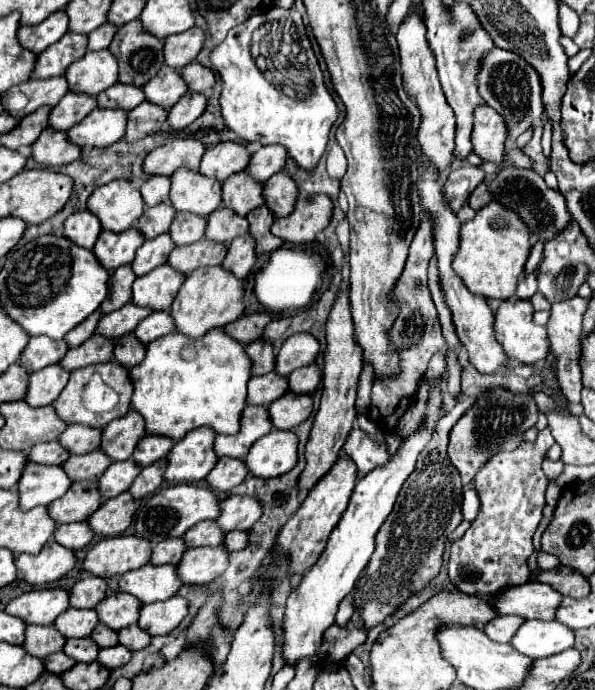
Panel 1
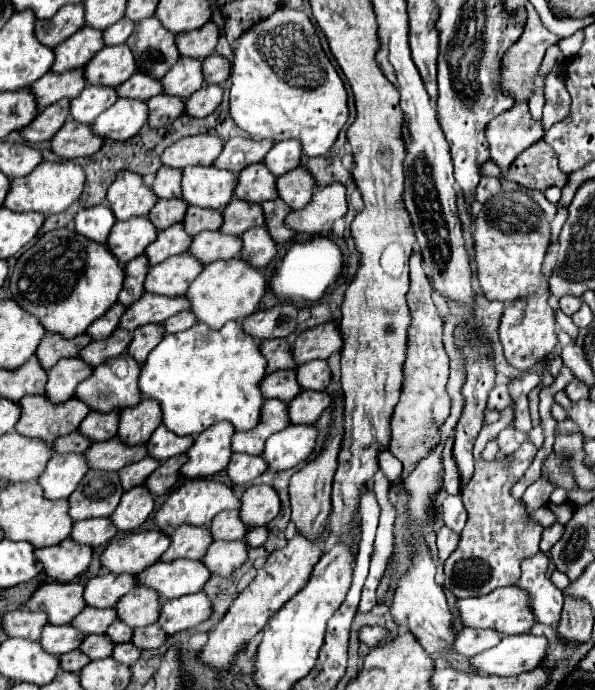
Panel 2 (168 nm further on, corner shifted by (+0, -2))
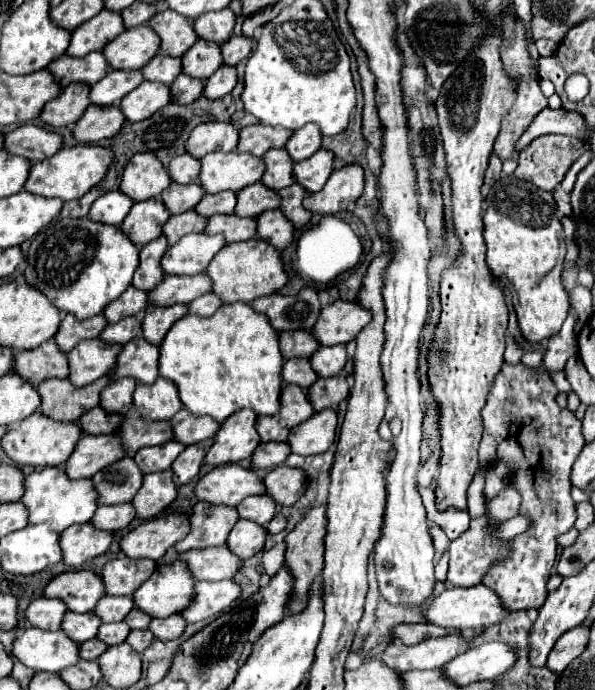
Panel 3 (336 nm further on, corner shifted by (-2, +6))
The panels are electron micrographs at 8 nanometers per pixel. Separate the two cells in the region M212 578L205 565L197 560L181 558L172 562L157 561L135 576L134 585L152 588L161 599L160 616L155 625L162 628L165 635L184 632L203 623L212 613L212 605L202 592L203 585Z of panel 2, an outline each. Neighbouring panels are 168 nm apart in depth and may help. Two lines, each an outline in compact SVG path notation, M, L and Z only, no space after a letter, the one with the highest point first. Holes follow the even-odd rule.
M181 558L149 565L135 576L134 585L152 588L164 601L202 591L203 585L211 578L202 562Z
M202 591L164 600L161 603L160 616L155 625L162 628L165 635L193 629L212 613L211 602Z

